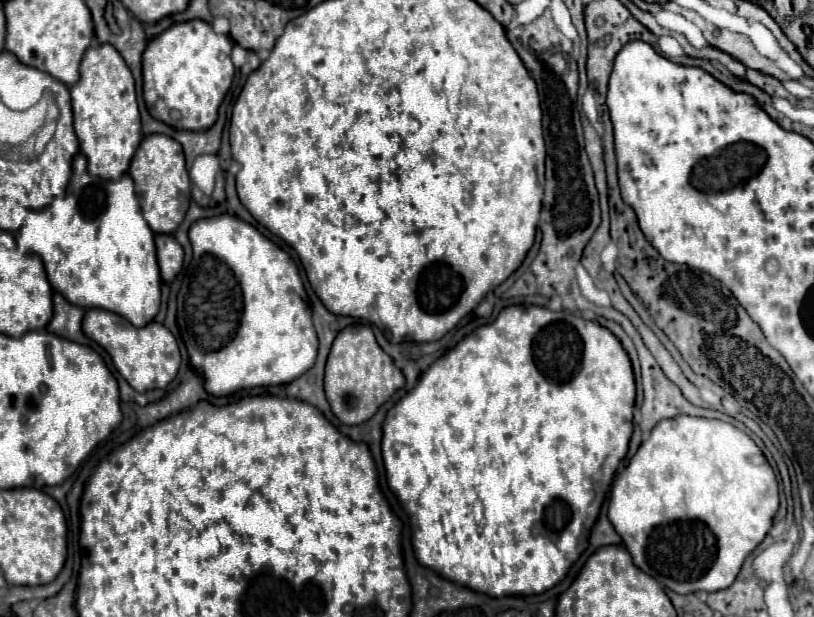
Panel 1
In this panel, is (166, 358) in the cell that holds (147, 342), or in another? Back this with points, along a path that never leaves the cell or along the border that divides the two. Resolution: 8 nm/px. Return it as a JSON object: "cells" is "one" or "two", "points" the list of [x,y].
{"cells":"one","points":[[156,346],[159,356]]}

